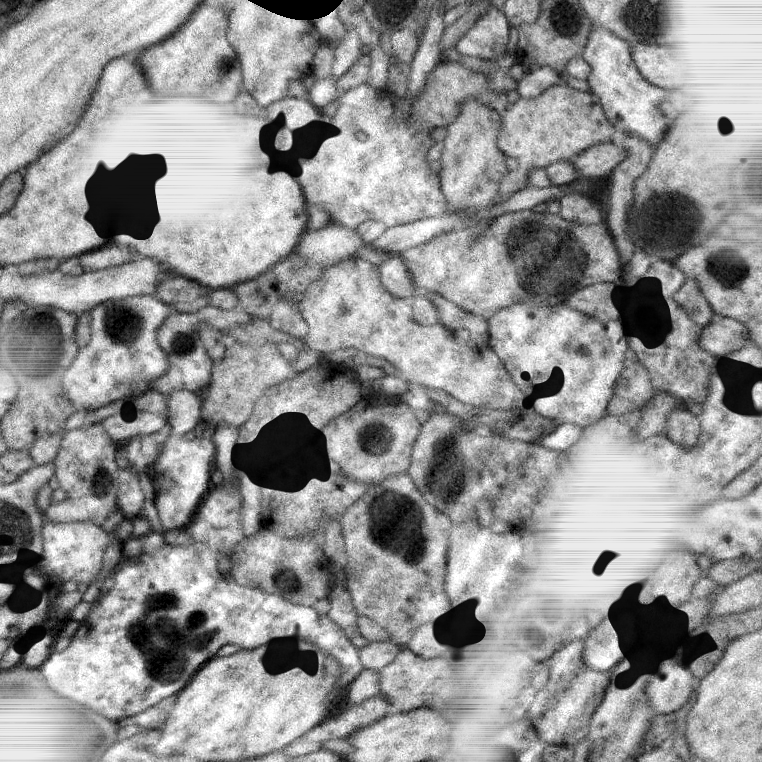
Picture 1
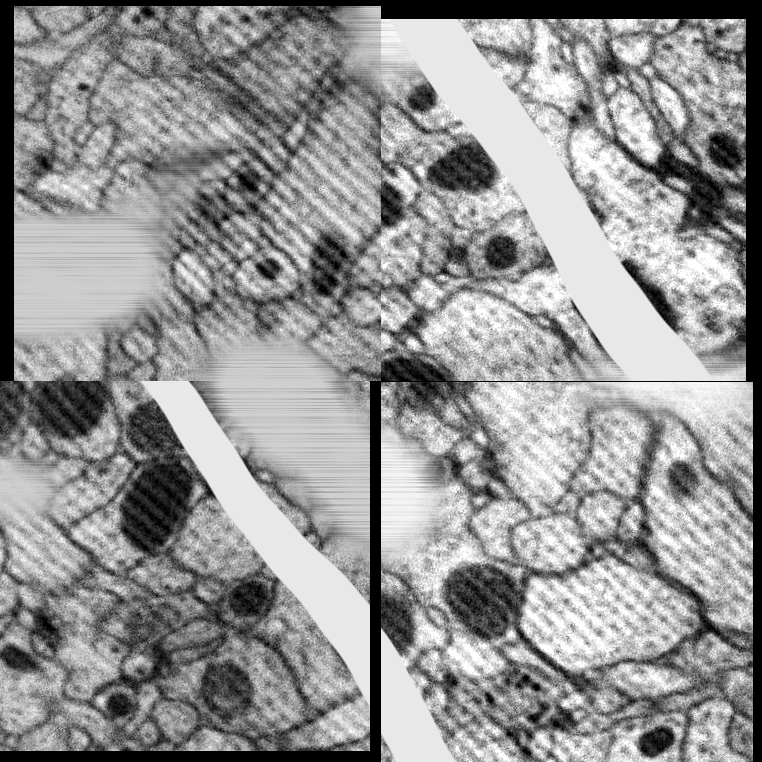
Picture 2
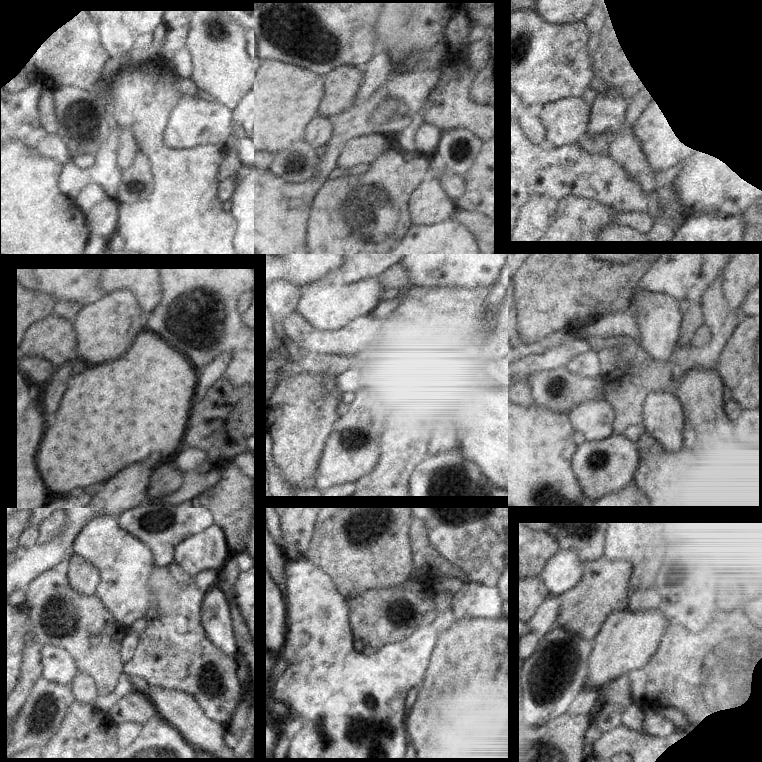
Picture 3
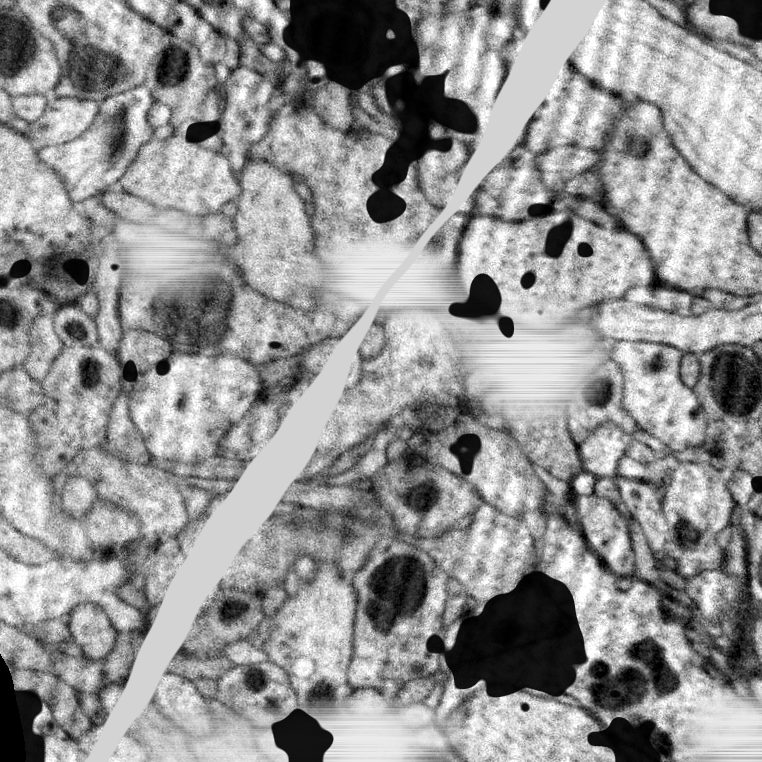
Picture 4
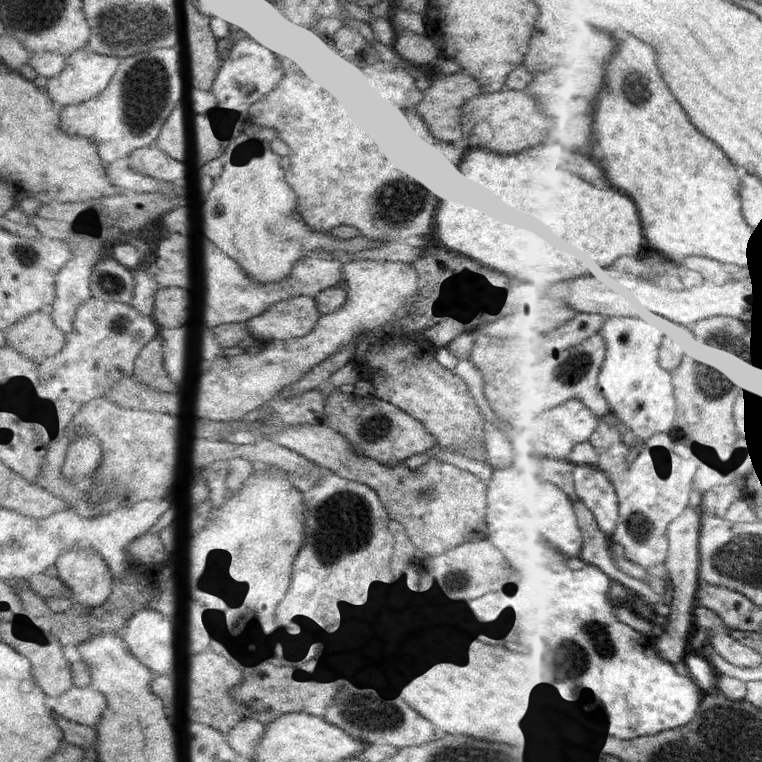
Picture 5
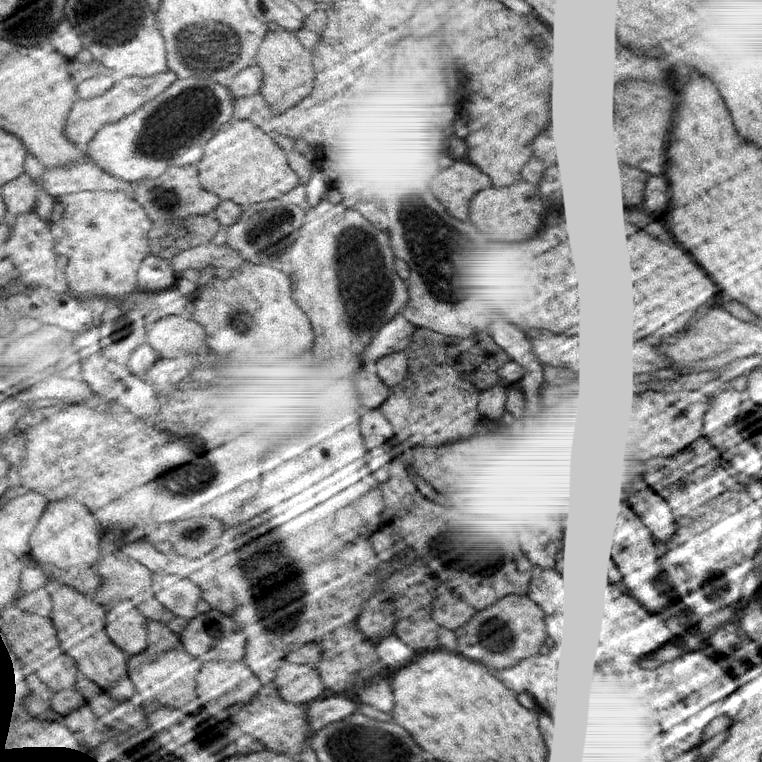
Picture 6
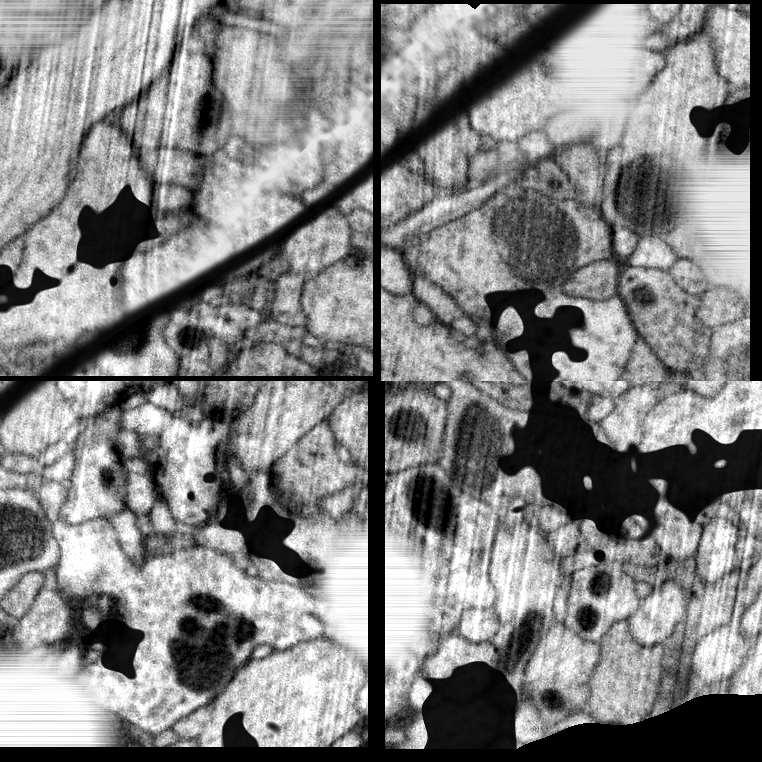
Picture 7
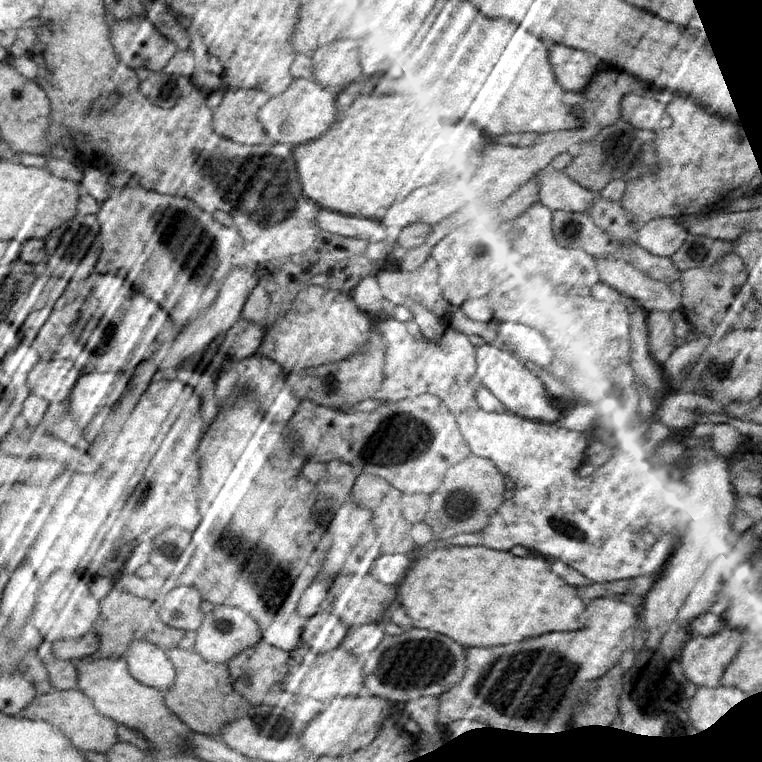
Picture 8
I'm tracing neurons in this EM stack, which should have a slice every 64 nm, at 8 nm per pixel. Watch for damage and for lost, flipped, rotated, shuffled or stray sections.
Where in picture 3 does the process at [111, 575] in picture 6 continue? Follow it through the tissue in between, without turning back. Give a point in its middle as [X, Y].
[638, 374]

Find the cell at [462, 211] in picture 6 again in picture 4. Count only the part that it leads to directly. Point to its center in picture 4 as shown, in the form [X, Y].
[436, 172]

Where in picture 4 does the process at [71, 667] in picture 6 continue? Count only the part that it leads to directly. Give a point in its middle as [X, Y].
[67, 712]

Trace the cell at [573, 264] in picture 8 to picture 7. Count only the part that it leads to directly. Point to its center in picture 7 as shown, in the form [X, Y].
[127, 364]

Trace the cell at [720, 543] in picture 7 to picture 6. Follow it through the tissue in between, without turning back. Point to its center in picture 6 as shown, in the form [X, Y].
[67, 539]

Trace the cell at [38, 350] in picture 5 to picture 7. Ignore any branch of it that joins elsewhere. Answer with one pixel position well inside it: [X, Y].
[718, 306]

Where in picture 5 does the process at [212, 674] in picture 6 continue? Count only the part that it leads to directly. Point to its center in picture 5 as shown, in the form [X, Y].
[201, 684]

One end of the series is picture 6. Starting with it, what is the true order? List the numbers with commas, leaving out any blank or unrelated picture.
6, 8, 2, 3, 5, 4, 1, 7

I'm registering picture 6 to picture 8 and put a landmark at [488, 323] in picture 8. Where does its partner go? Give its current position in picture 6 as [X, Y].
[639, 486]

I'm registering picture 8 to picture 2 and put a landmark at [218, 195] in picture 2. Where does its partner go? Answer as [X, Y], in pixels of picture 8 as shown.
[150, 580]

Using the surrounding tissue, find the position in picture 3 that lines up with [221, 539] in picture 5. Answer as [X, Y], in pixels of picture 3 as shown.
[525, 433]

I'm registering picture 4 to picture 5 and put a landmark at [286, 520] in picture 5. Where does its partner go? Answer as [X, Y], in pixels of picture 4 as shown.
[344, 591]

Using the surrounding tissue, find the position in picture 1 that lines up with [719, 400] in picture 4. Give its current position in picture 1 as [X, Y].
[54, 362]

